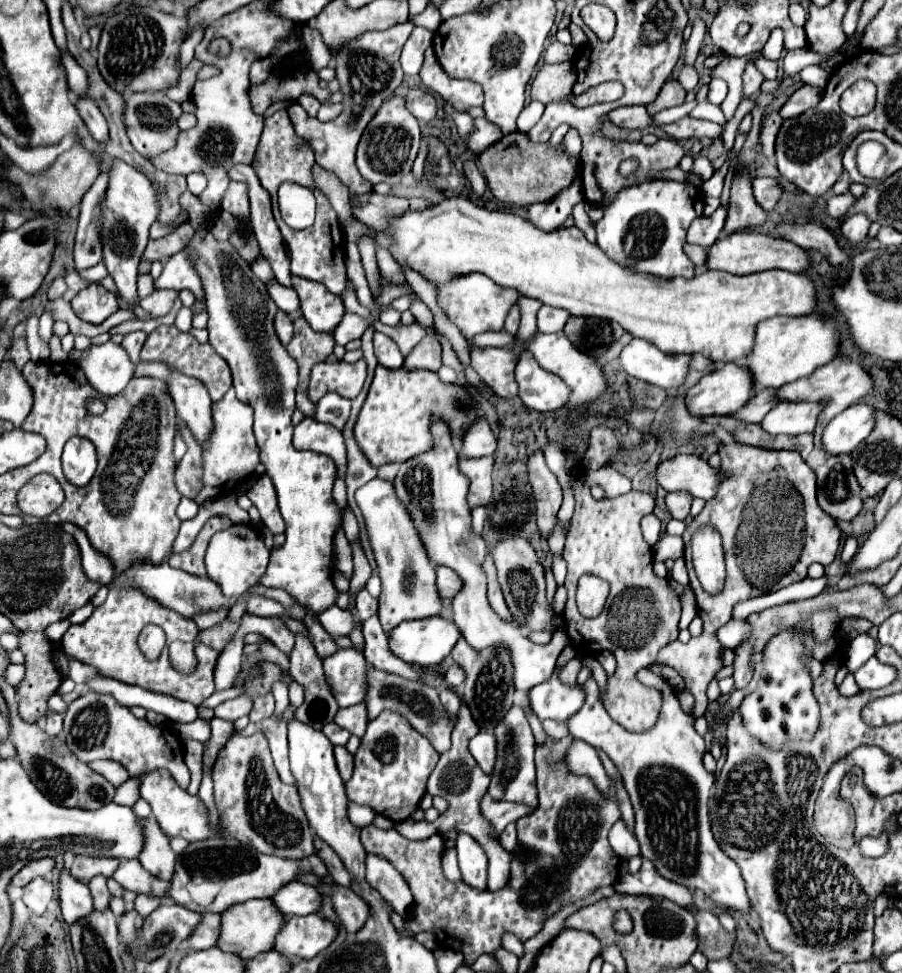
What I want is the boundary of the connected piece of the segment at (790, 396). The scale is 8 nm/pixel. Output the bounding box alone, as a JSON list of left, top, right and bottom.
[779,355,873,449]

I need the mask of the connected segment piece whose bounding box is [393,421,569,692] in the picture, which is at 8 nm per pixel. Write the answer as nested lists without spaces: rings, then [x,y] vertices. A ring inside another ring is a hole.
[[[435,421],[433,435],[433,451],[401,463],[399,473],[393,481],[397,497],[409,511],[417,533],[421,533],[419,539],[425,547],[429,561],[435,567],[451,567],[463,579],[463,589],[453,599],[453,621],[465,635],[467,643],[477,651],[487,647],[505,647],[513,663],[515,689],[528,692],[553,675],[557,657],[569,641],[567,633],[557,629],[551,643],[535,645],[513,623],[507,623],[493,613],[485,595],[487,579],[481,569],[481,563],[487,555],[487,545],[481,537],[475,537],[471,533],[471,513],[465,499],[469,481],[457,471],[457,451],[445,423]]]

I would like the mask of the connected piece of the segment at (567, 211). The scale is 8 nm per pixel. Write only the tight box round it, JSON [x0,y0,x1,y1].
[525,179,583,231]

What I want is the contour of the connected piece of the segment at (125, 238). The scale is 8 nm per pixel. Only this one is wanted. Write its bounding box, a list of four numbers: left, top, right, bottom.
[101,159,159,305]

